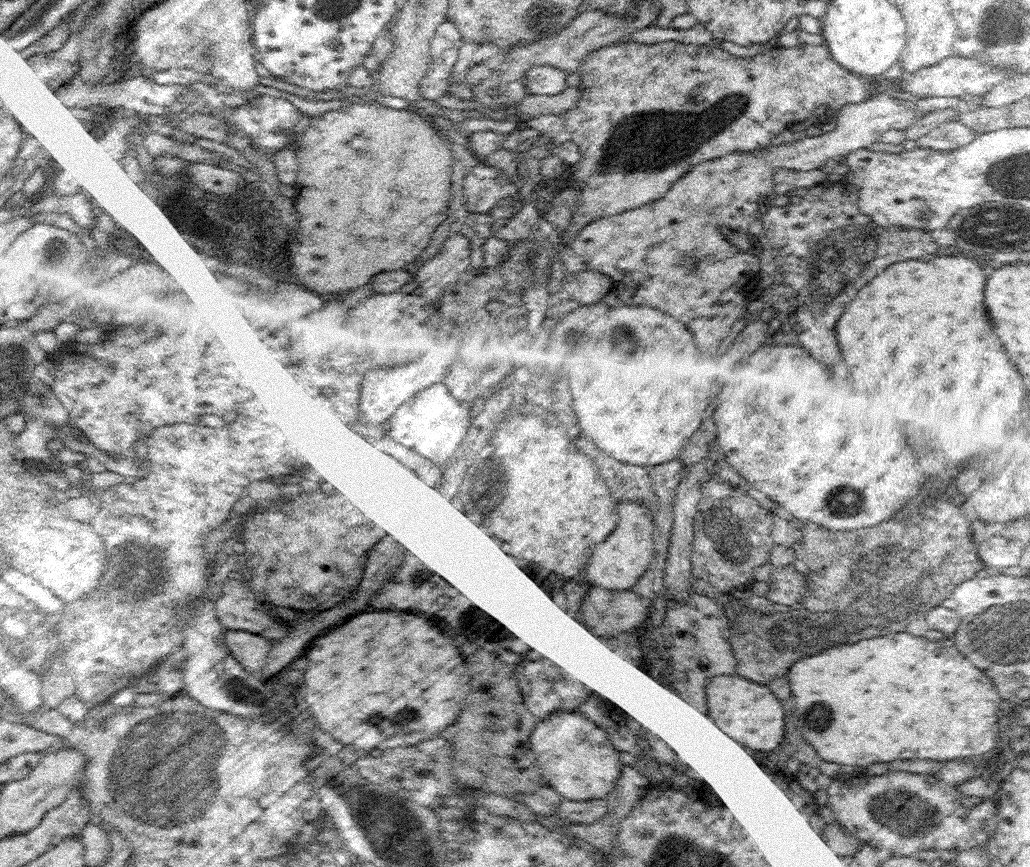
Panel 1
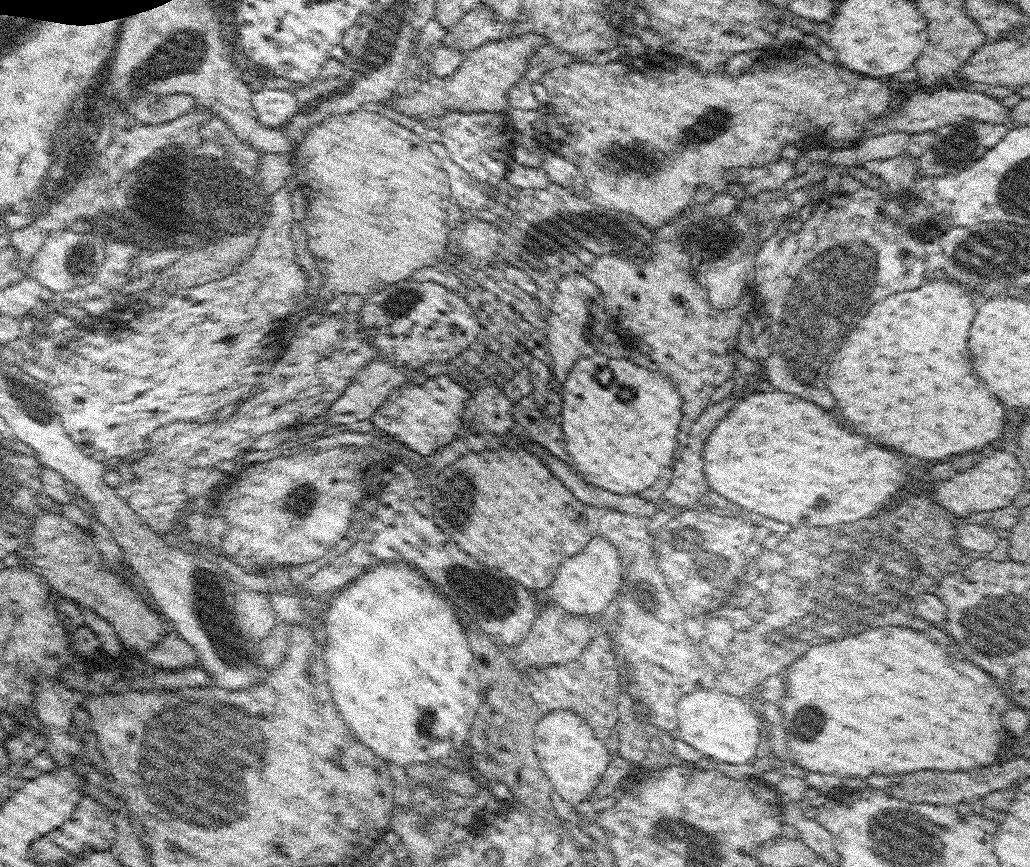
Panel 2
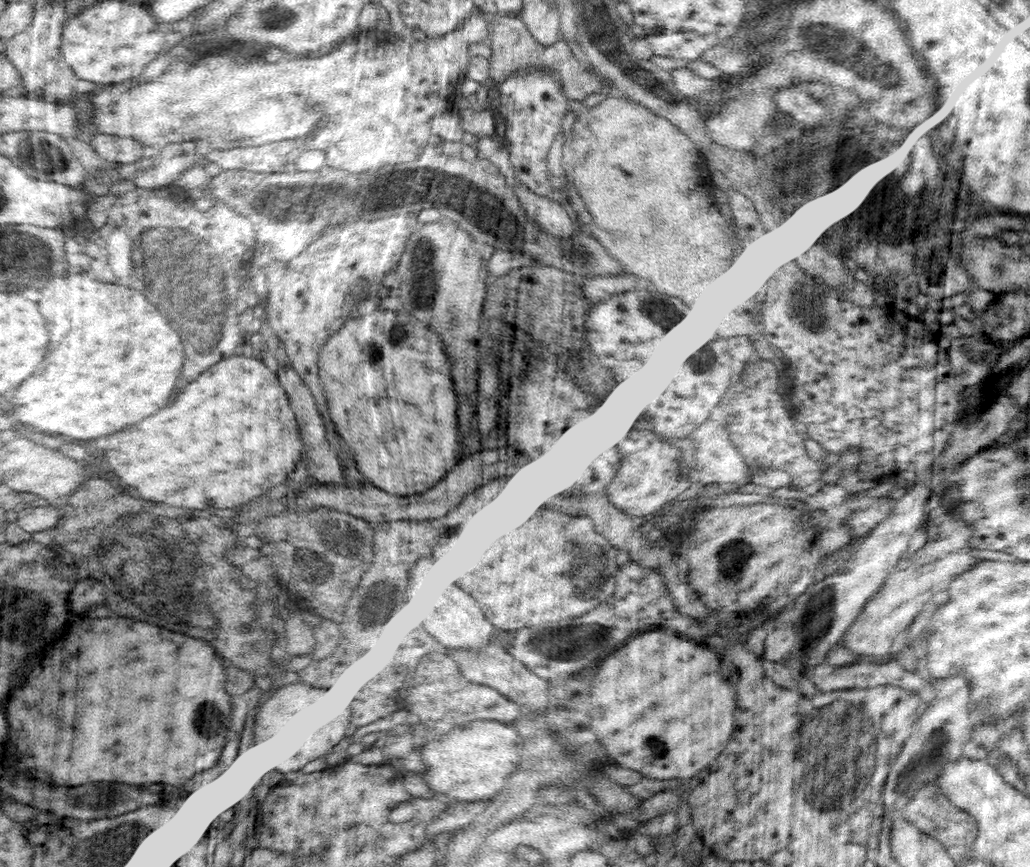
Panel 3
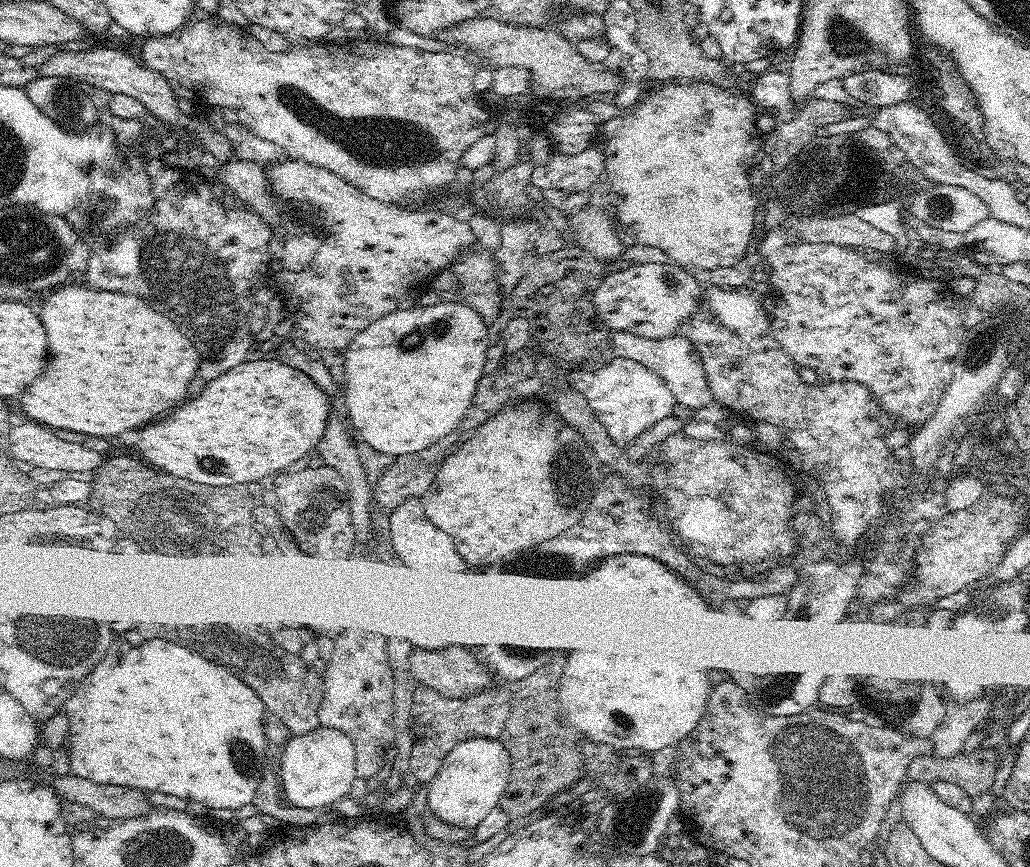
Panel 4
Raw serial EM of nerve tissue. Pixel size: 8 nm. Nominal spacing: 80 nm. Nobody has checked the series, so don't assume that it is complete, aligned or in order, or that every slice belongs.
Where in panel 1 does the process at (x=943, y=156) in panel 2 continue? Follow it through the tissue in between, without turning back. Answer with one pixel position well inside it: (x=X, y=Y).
(x=953, y=134)

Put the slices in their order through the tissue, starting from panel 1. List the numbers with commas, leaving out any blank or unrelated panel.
1, 4, 2, 3

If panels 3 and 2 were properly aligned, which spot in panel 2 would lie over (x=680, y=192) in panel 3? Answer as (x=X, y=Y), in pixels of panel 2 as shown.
(x=340, y=193)

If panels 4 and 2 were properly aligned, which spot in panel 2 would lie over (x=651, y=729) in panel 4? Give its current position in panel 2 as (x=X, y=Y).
(x=399, y=728)

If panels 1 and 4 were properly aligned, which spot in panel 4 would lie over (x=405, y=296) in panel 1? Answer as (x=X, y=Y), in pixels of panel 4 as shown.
(x=640, y=271)

